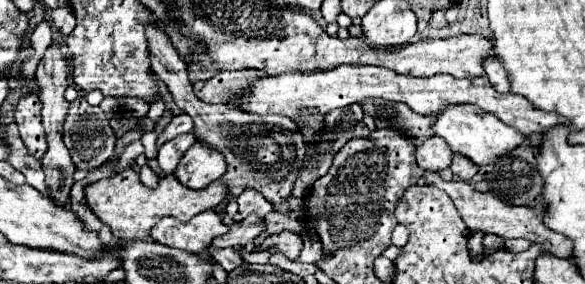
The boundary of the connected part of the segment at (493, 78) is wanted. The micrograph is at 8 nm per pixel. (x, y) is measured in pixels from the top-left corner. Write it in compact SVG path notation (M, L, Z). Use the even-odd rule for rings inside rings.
M487 59L485 61L485 73L487 73L487 77L489 77L495 91L499 91L499 93L509 93L511 91L507 71L503 69L503 65L497 59Z

